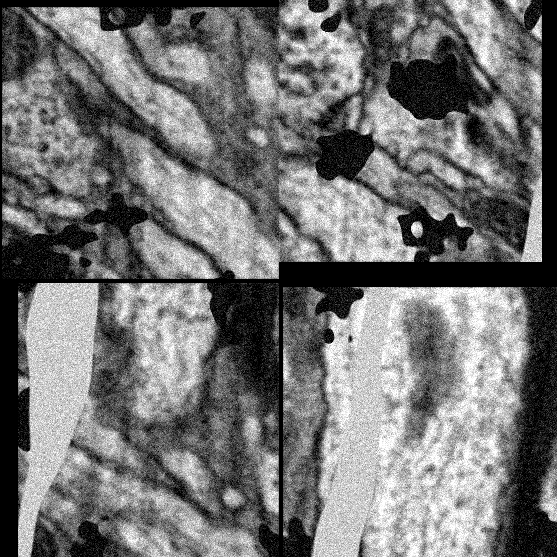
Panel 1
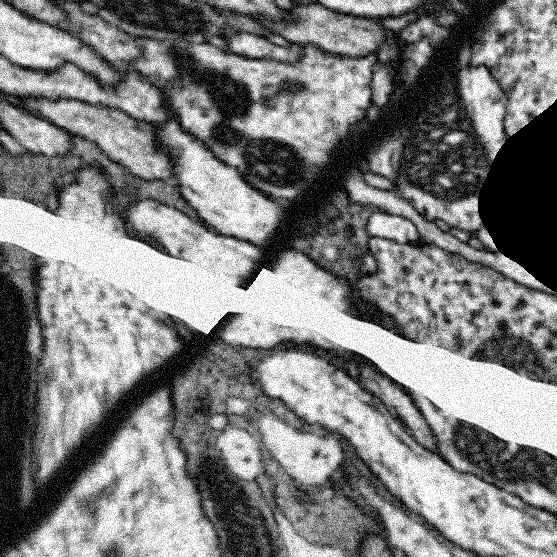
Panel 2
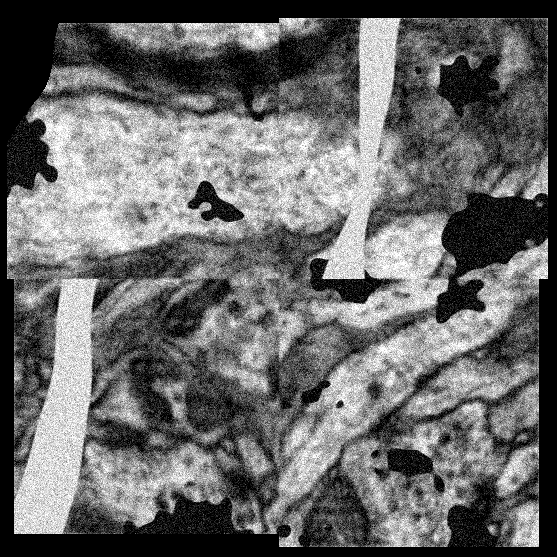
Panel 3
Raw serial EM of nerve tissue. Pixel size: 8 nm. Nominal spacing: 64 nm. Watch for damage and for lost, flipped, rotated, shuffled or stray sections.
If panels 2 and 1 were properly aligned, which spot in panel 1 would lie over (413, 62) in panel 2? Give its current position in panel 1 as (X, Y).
(311, 120)

